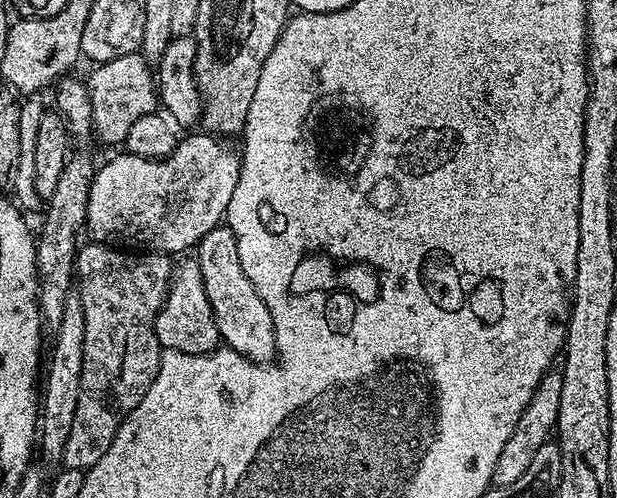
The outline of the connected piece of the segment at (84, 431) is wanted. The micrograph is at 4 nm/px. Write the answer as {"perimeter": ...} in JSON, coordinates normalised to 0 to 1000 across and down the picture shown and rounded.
{"perimeter":[[[170,490],[144,492],[135,492],[123,512],[123,584],[136,627],[135,747],[128,809],[99,926],[105,942],[135,948],[149,942],[156,924],[175,908],[175,892],[182,892],[198,843],[233,803],[233,787],[240,787],[246,763],[253,763],[266,703],[250,671],[250,647],[267,608],[285,540],[274,510],[206,506]]]}

